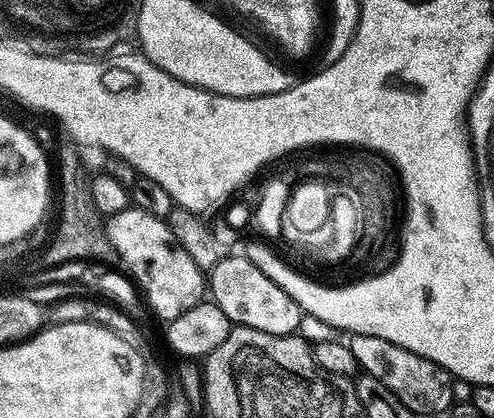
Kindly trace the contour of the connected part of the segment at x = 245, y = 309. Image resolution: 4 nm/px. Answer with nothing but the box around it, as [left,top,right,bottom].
[207,255,302,335]

